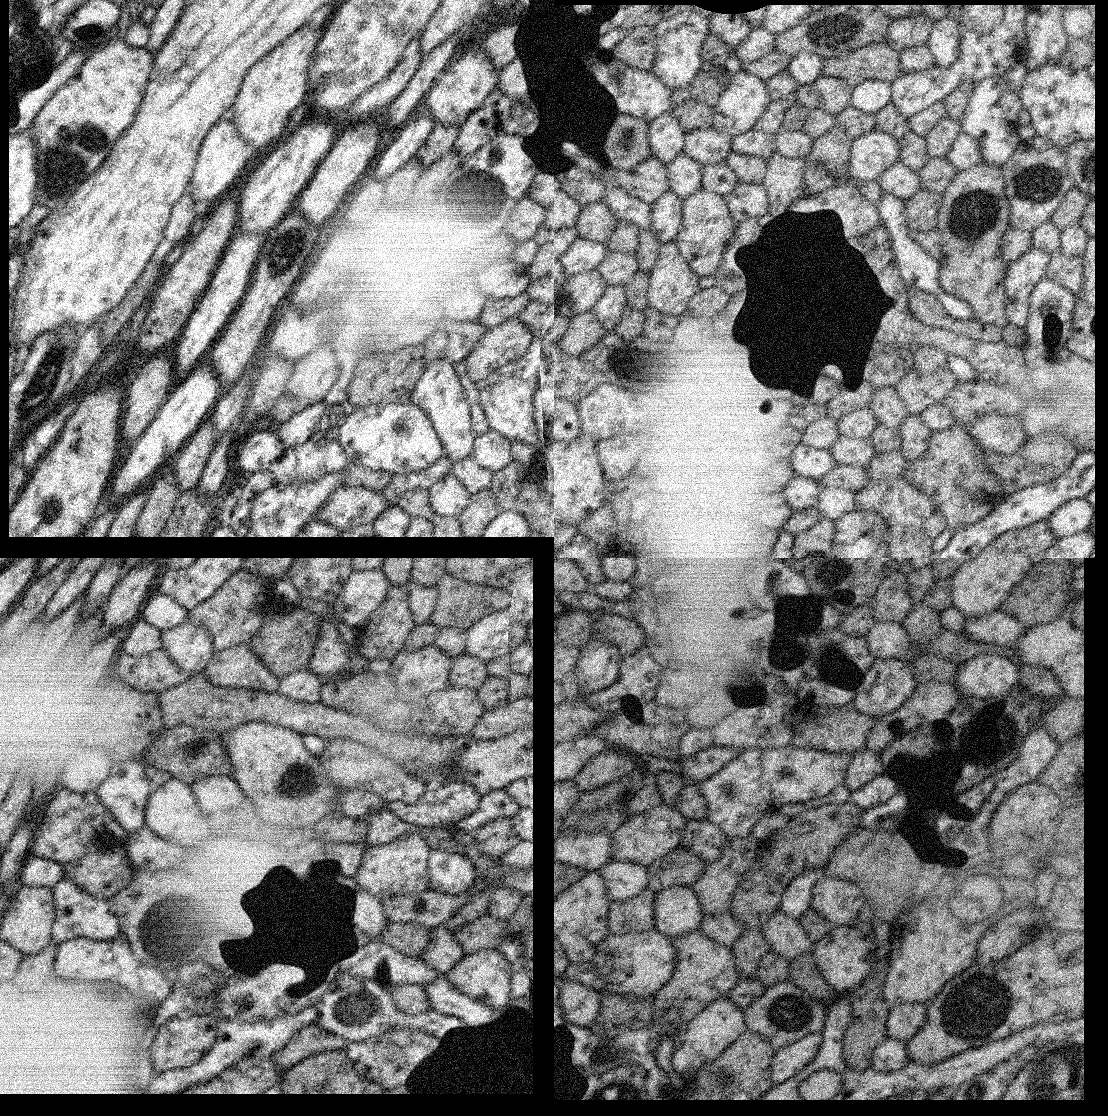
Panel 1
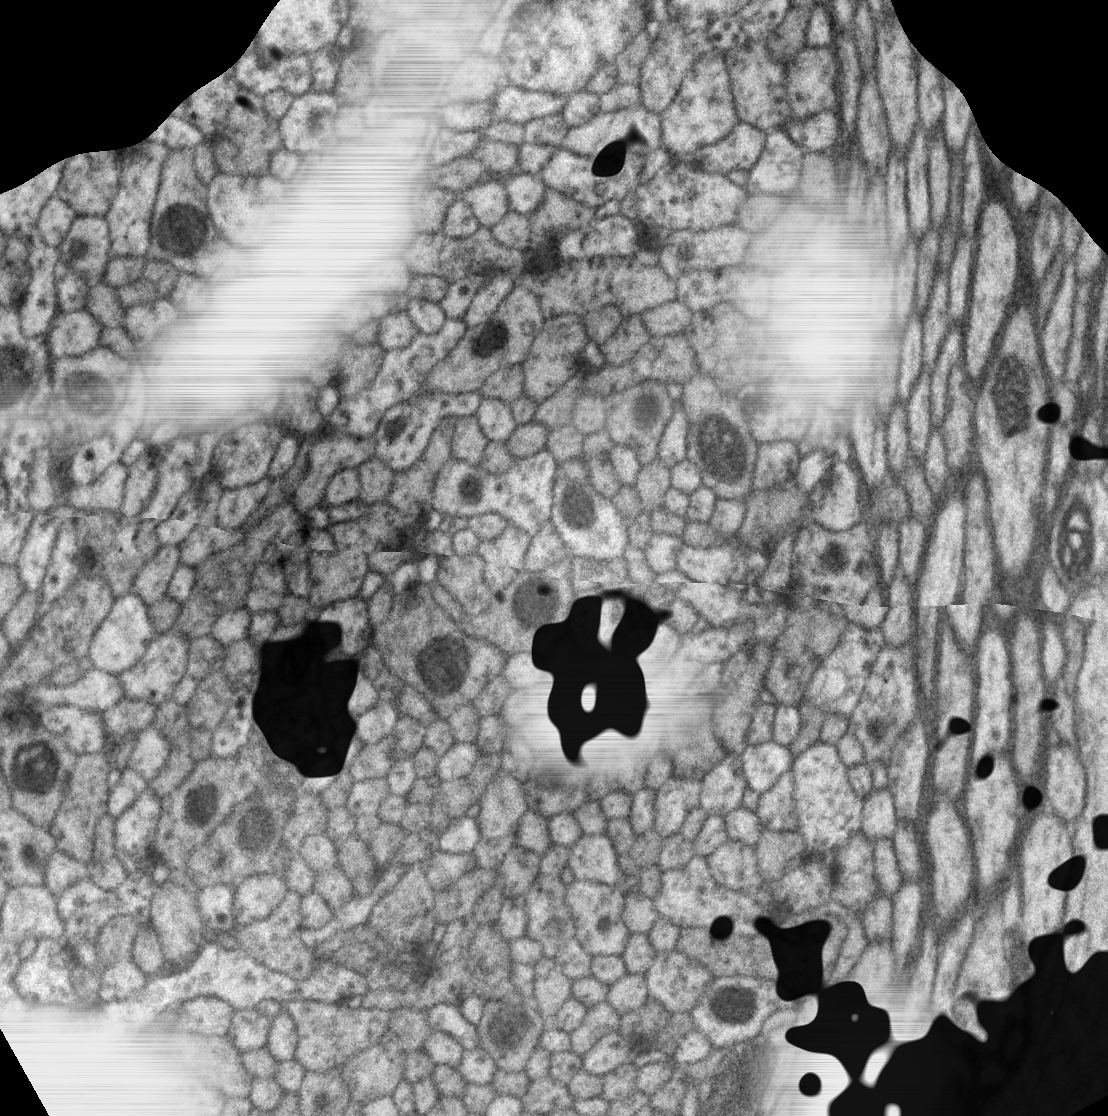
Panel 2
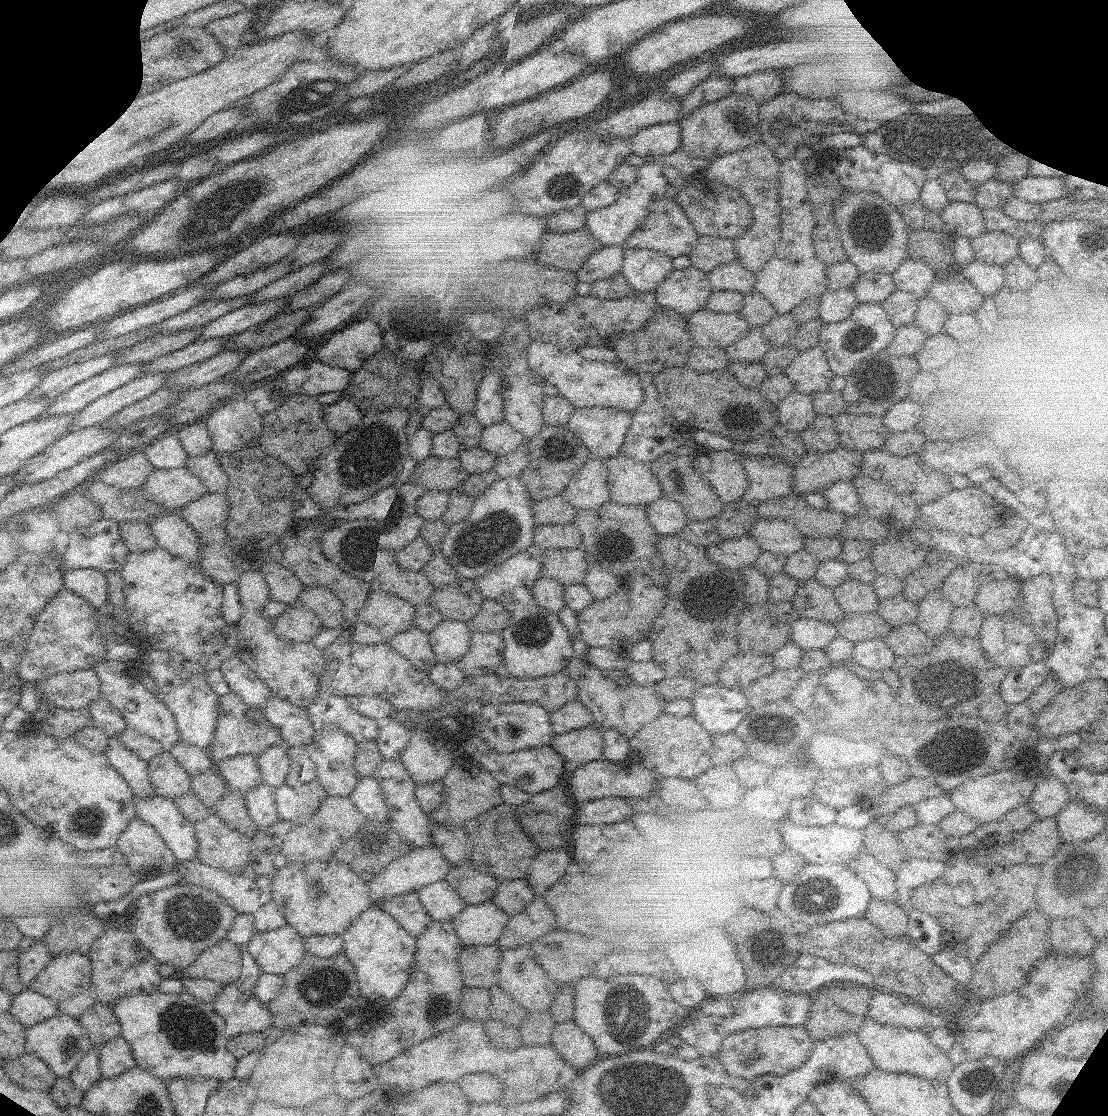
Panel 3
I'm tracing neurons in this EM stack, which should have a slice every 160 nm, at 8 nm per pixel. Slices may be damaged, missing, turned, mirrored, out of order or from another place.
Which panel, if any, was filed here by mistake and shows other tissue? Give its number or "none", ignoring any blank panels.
none

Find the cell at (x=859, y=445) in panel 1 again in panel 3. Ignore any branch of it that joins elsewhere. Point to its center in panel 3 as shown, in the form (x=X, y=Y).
(x=853, y=596)

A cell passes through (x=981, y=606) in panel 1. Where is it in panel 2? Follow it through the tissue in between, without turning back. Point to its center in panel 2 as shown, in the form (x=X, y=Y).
(x=151, y=751)

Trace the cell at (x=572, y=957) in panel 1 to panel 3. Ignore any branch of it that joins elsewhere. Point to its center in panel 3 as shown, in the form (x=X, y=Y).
(x=419, y=867)

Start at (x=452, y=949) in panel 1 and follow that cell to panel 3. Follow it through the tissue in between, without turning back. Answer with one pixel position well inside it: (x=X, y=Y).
(x=223, y=848)

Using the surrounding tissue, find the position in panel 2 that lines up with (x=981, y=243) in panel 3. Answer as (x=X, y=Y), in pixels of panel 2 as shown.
(x=633, y=1071)

